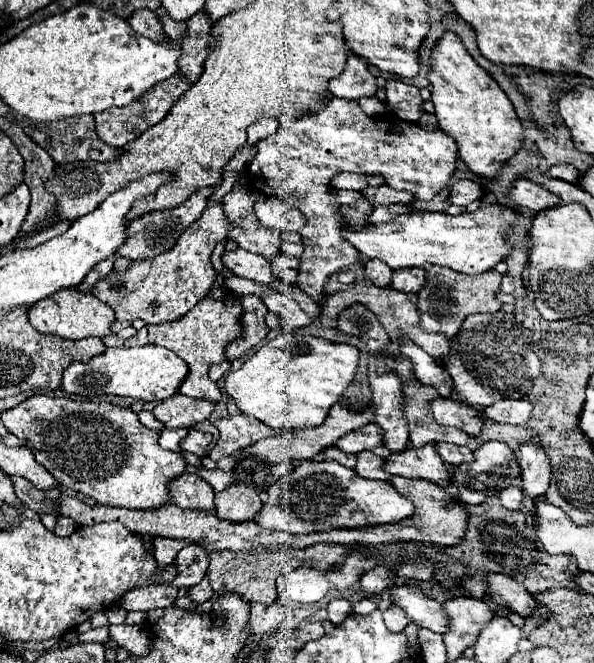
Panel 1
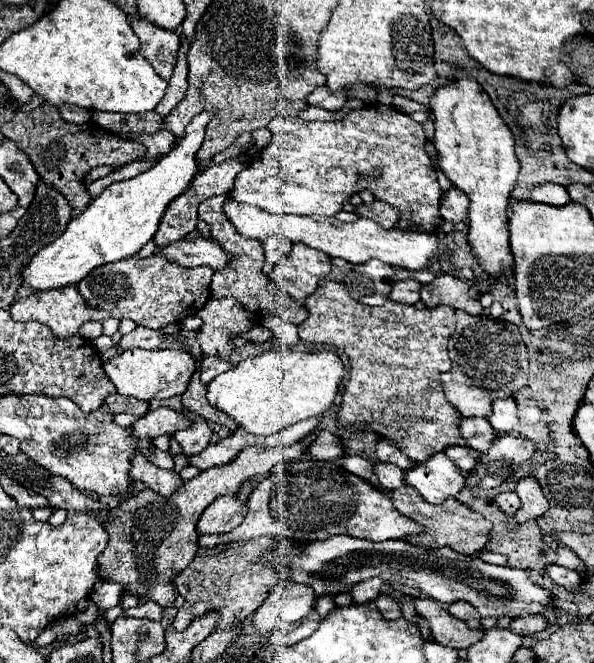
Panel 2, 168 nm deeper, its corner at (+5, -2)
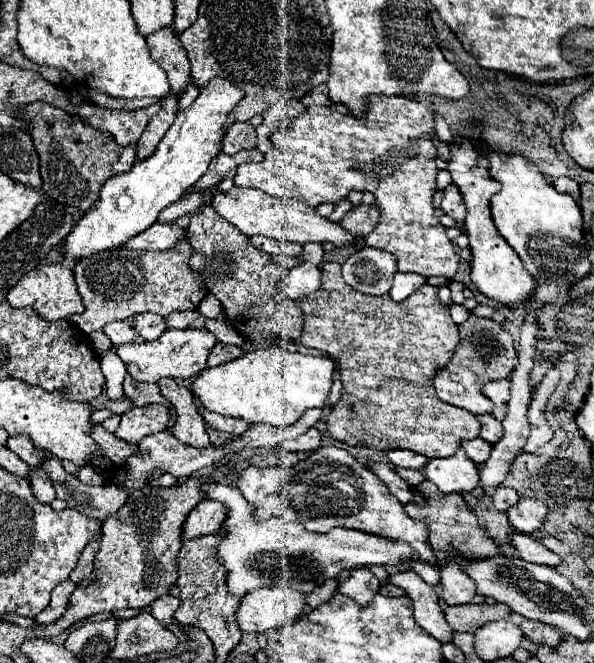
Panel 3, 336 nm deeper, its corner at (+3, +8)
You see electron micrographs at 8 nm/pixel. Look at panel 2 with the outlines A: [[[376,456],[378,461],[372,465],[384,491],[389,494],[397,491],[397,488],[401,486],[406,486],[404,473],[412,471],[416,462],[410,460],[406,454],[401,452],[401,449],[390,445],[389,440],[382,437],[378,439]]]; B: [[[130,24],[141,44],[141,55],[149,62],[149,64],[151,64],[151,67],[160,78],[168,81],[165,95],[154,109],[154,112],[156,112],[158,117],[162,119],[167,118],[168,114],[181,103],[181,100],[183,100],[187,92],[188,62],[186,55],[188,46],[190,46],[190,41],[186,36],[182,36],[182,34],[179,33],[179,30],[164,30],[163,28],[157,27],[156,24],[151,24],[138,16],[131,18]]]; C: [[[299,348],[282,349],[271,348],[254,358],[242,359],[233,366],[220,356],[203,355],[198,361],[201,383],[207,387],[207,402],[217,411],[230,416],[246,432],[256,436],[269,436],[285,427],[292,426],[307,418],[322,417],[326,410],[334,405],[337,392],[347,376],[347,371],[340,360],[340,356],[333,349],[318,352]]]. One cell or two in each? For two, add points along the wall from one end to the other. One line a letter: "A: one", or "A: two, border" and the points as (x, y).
A: two, border (378, 461), (392, 463), (403, 473)
B: two, border (181, 34), (179, 36), (181, 40), (177, 50), (176, 64), (168, 81)
C: two, border (232, 367), (222, 371), (207, 386)

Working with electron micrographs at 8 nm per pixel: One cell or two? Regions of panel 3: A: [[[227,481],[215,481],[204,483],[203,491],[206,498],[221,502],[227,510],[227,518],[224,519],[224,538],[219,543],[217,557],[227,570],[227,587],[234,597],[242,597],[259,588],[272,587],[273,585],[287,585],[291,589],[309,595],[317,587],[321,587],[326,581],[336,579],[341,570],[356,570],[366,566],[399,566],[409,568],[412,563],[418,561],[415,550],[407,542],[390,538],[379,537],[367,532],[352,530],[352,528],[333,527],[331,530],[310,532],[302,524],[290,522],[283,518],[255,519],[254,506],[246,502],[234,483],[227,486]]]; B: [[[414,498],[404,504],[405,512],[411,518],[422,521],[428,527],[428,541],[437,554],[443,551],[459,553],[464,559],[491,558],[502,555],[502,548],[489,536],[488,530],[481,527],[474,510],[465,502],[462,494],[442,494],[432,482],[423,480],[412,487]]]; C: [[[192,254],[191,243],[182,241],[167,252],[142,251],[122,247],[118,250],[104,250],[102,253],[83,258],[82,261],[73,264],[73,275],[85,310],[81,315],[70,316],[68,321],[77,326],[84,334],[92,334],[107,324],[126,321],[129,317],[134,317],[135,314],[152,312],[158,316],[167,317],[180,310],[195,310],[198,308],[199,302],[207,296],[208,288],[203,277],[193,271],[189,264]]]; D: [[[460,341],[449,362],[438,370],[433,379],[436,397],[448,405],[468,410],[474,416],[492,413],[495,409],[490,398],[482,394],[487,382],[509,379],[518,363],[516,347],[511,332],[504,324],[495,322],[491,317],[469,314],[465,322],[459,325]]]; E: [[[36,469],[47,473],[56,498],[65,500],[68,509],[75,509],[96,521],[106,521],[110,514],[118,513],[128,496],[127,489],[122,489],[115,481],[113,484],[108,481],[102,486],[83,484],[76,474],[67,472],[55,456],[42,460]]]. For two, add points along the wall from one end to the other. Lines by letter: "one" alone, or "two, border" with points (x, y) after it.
A: one
B: one
C: one
D: one
E: one

